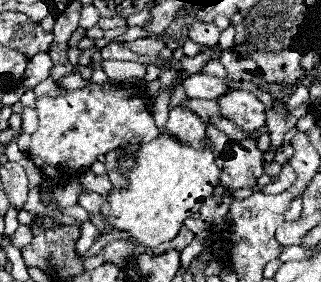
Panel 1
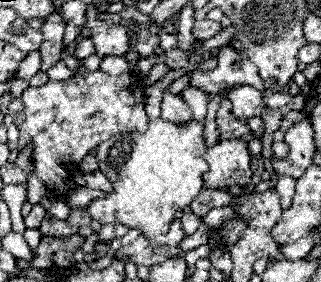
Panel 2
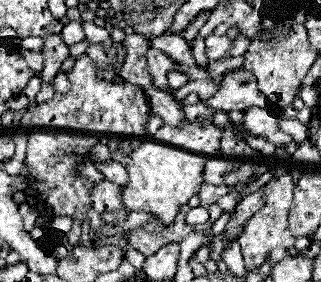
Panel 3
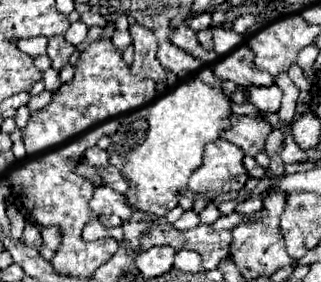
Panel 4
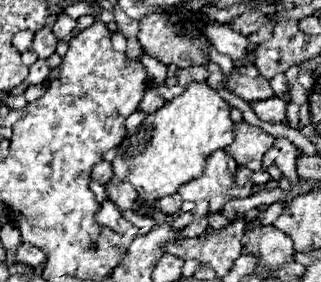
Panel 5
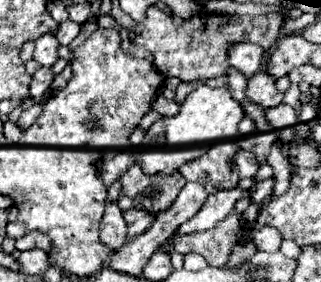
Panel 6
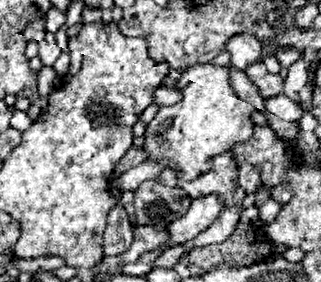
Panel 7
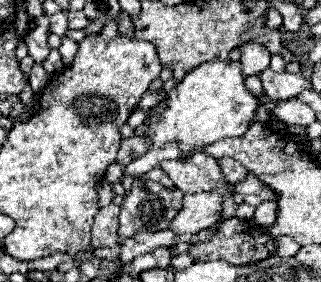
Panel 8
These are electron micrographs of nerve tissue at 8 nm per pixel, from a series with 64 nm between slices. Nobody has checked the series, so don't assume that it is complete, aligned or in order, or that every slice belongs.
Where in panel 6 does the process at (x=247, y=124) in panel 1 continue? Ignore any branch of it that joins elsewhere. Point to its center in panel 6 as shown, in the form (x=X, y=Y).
(x=285, y=117)

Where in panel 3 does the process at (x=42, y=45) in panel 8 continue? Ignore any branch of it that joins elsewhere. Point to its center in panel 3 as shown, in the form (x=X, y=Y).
(x=54, y=51)

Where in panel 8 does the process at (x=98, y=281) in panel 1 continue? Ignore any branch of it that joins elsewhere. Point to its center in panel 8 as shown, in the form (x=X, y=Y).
(x=46, y=177)

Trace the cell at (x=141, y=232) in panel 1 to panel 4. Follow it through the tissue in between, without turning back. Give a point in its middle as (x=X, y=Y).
(x=157, y=149)

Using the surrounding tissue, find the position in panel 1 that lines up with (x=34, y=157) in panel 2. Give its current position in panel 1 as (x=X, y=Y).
(x=27, y=152)

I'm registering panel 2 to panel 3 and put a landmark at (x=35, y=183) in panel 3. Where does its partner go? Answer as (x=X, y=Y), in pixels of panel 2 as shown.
(x=40, y=205)

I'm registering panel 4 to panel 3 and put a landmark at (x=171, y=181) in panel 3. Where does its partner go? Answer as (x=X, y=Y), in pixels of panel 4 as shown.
(x=165, y=183)

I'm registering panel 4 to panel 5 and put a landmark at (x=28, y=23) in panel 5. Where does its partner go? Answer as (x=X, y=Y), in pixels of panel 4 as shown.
(x=40, y=30)

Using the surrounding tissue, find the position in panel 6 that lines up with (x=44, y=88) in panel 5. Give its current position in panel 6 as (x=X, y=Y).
(x=51, y=94)

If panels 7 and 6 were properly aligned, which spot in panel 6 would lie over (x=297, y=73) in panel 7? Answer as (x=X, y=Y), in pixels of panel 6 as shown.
(x=306, y=85)

